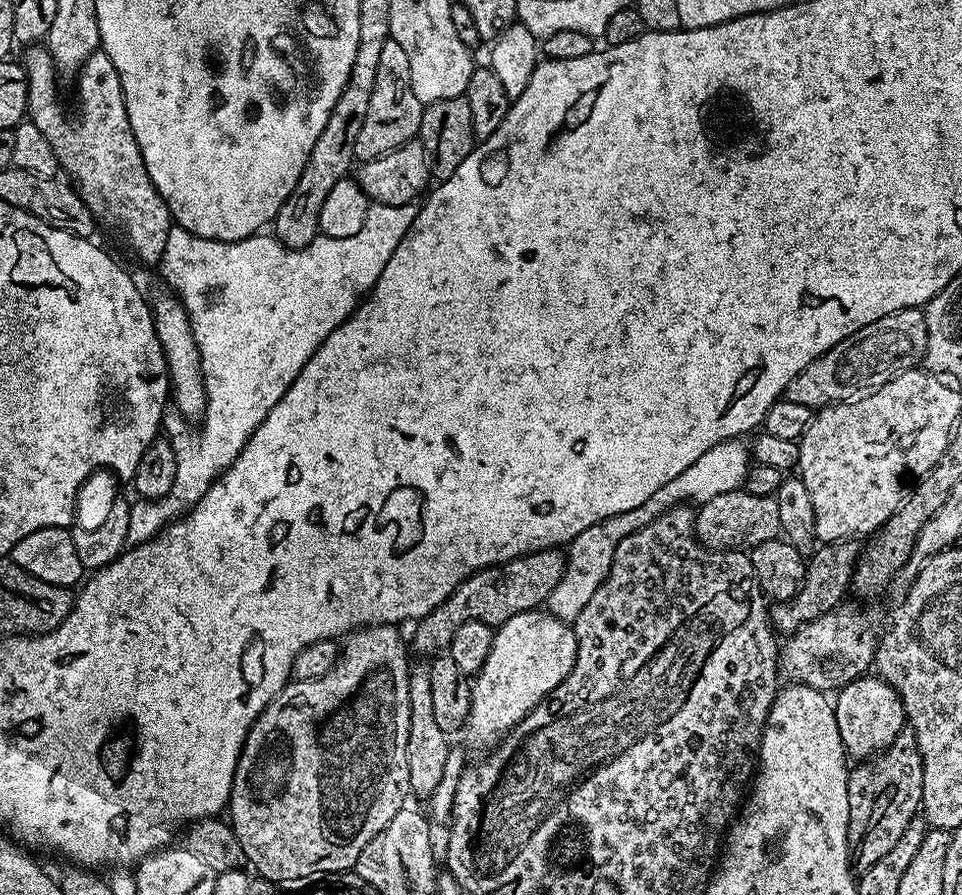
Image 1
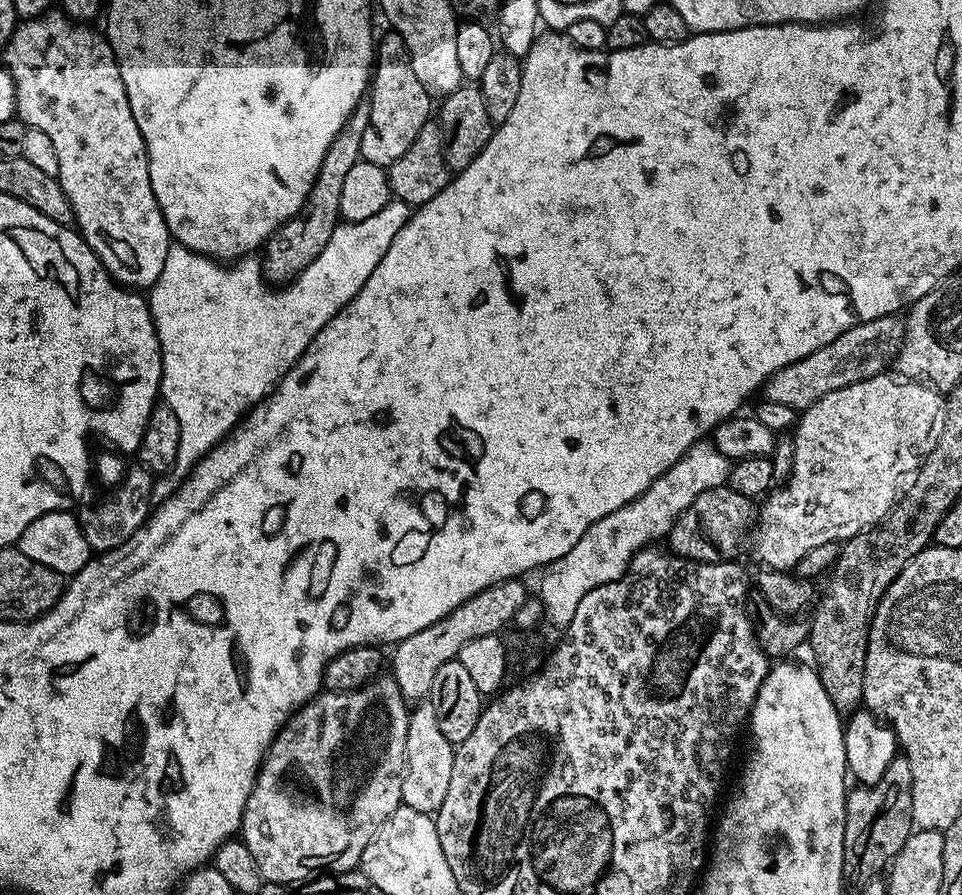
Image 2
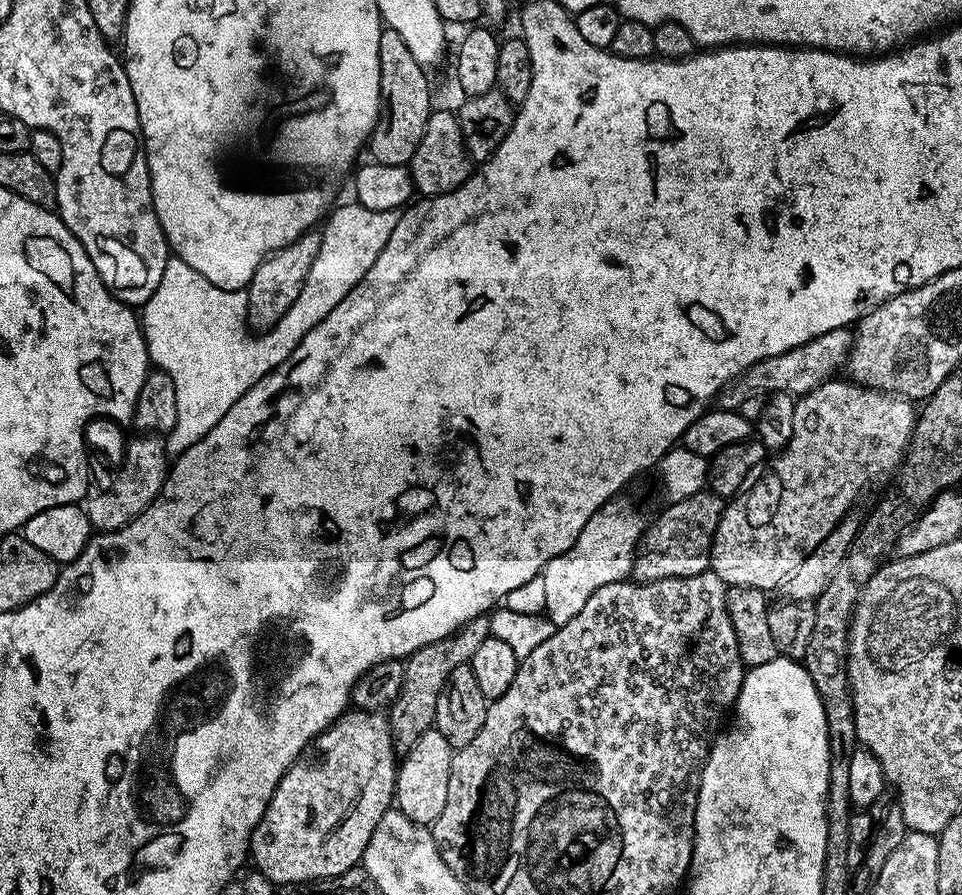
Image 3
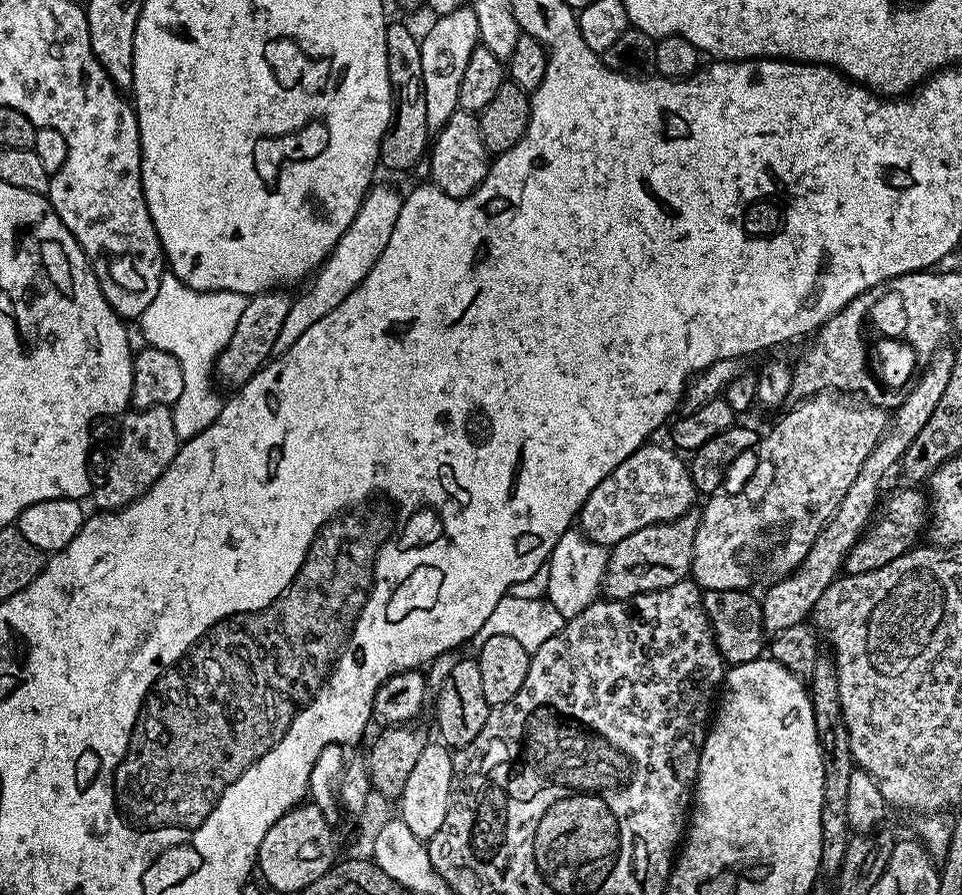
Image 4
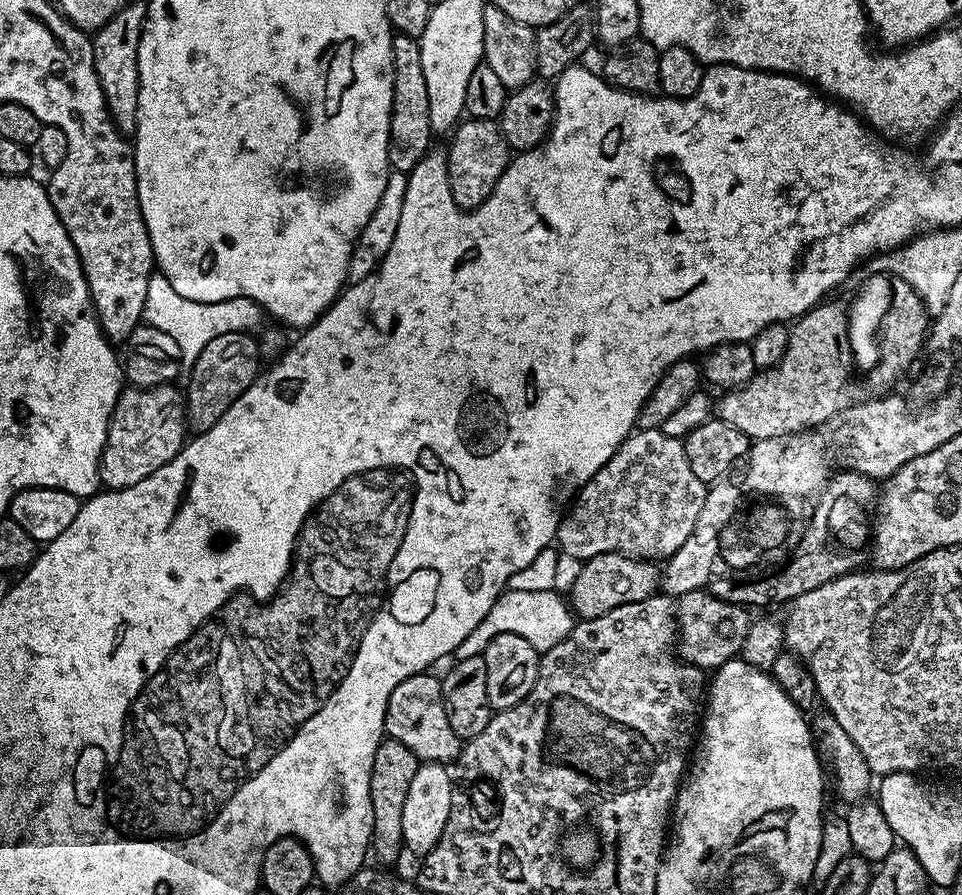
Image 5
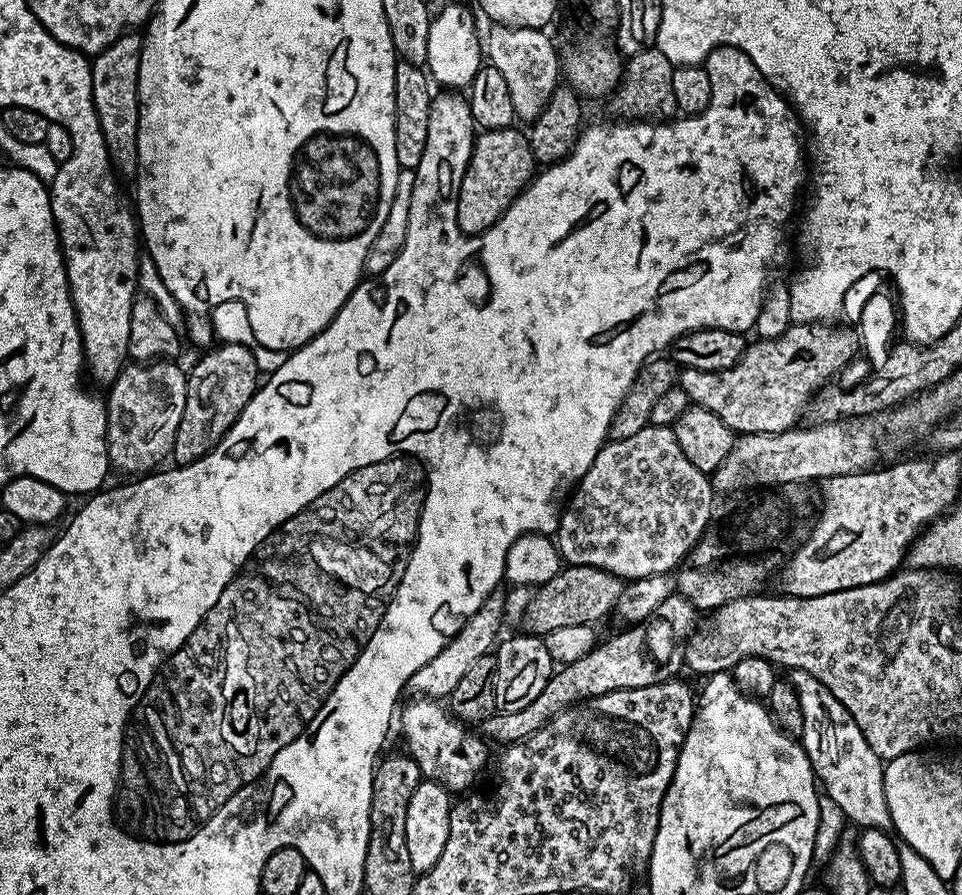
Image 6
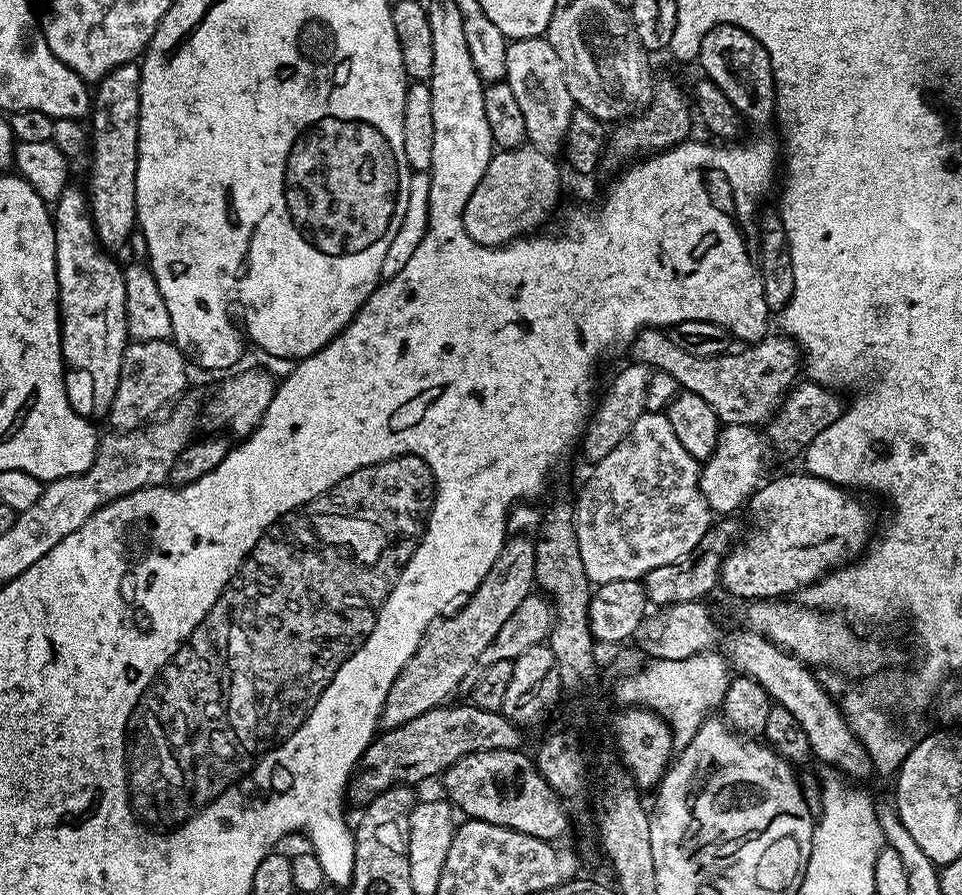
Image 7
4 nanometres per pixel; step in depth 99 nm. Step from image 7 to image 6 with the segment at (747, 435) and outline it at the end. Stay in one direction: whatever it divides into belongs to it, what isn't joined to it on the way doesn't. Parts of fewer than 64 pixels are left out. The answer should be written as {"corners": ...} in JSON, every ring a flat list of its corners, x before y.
{"corners":[[841,418,833,424,797,426,788,432,741,435,726,462,711,473,712,486,717,493,732,494,751,485,748,484,751,480,756,486,776,486,772,484,800,484,803,480,819,482,829,480,831,476,869,471,880,456,876,422,872,418]]}

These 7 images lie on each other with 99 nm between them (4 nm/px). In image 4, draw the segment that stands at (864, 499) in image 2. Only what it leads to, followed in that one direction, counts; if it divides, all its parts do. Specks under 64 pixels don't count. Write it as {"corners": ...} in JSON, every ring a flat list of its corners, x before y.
{"corners":[[821,394,793,403,765,436,763,433,754,452,760,461,744,489,729,496,707,497,690,573,702,590,748,590,751,584,774,584,806,558,814,538,846,498,850,482,890,423,885,409,859,408,844,400,836,394]]}

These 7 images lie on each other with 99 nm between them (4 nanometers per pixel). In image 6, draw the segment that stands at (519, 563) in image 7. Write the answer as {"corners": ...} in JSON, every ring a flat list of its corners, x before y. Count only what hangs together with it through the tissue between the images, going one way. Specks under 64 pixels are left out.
{"corners":[[496,590,485,599,481,608,478,608,473,616,461,624,452,639,445,643,444,647,428,657,425,664,412,672,412,677,406,681,407,691,420,698,427,698,437,702,443,701,458,686,458,681,466,675,466,670,478,662,478,658,489,655,501,635,500,622,505,619,503,591]]}

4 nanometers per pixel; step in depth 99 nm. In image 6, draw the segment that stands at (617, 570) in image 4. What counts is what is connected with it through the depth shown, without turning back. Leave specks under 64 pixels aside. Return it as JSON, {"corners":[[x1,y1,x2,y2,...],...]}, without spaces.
{"corners":[[567,565,552,580,535,589,522,624,529,633,541,638,566,626,595,625,615,611,623,587,623,579,596,567]]}

